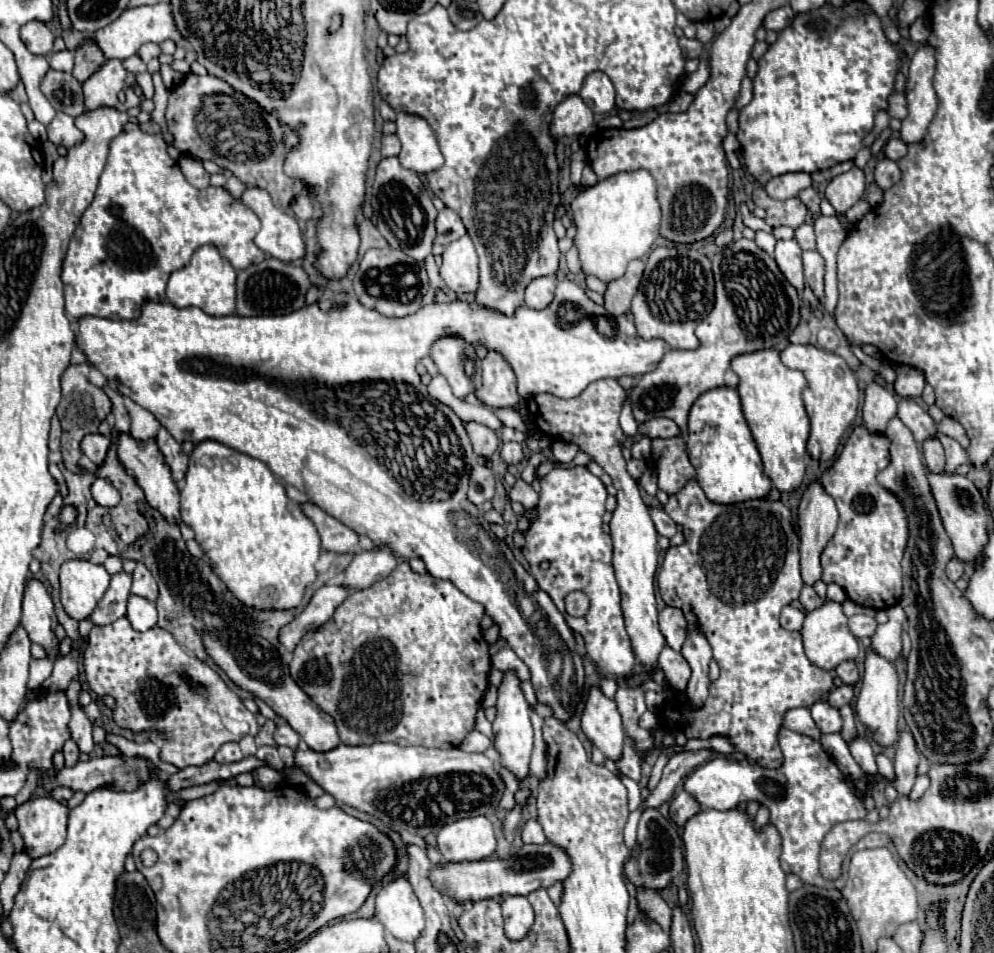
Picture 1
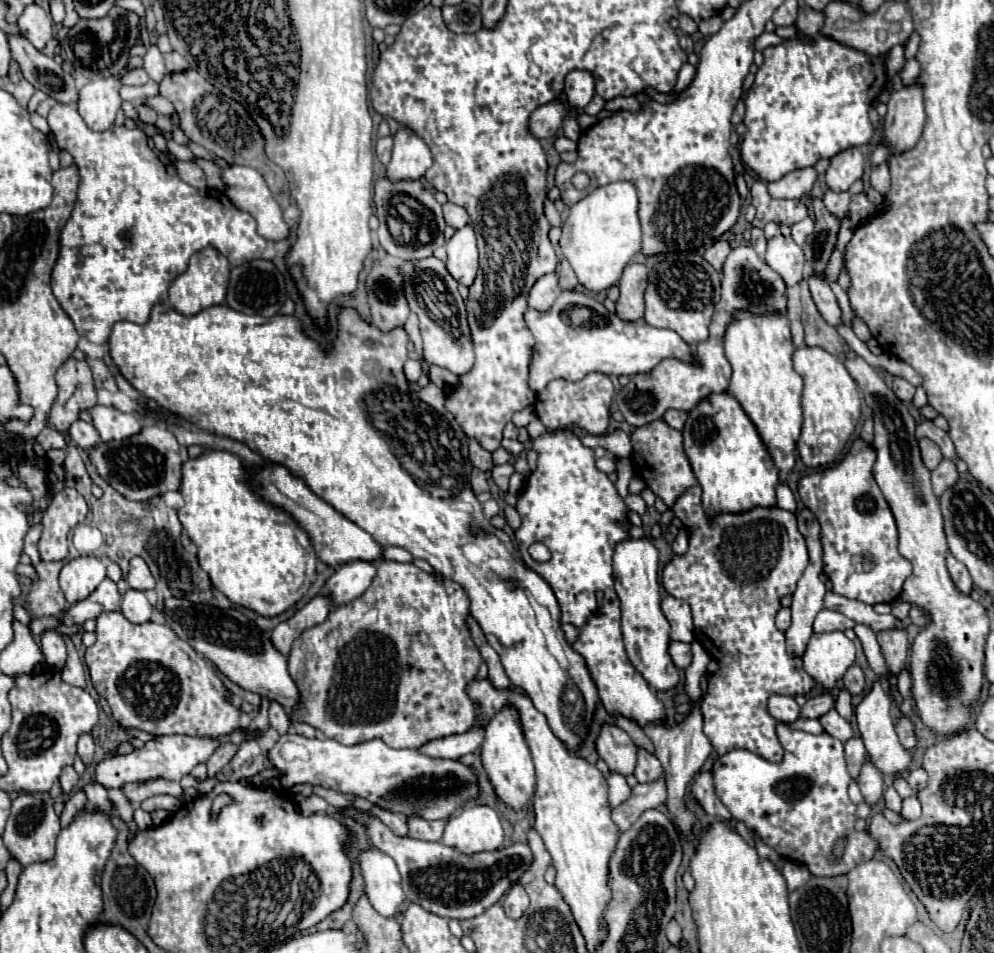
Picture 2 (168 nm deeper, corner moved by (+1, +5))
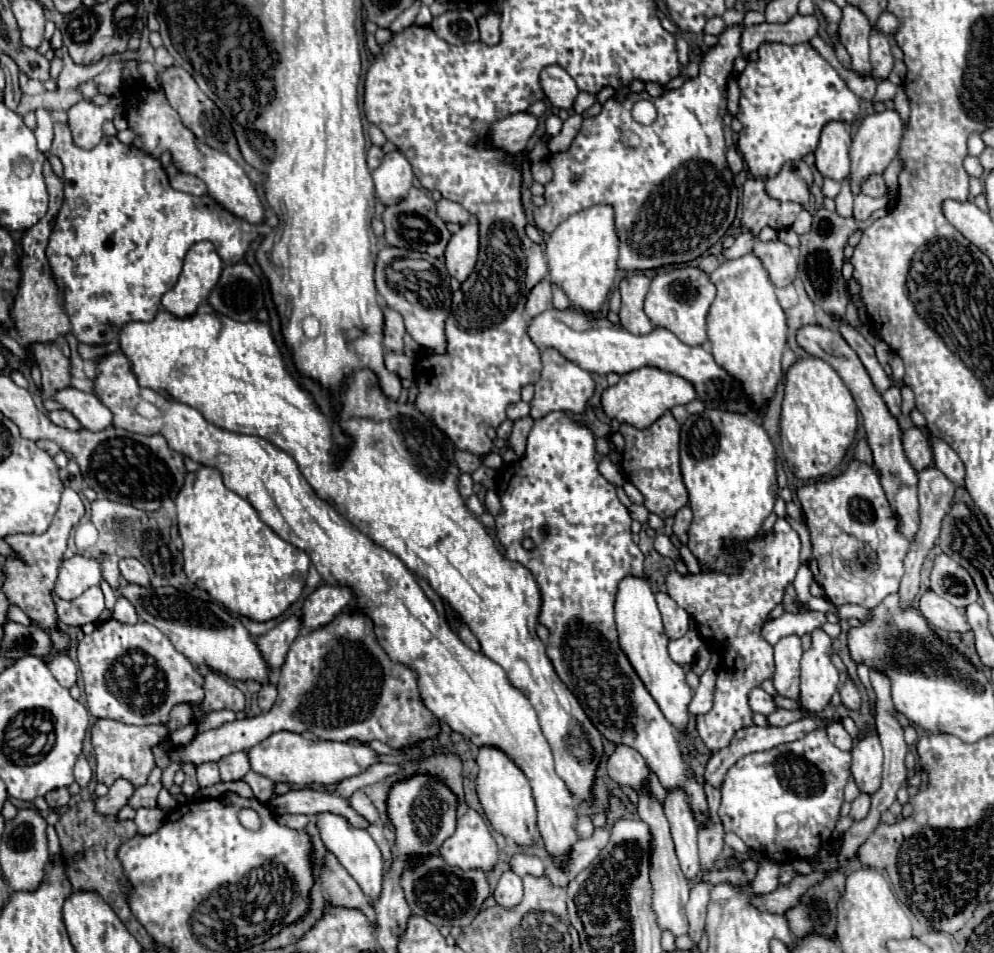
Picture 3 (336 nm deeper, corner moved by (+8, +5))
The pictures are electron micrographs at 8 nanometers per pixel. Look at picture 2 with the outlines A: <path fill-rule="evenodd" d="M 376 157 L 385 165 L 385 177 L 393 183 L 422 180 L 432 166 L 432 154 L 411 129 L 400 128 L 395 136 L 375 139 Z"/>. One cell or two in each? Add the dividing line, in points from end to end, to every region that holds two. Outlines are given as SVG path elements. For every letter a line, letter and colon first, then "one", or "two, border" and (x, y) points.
A: two, border (393, 137), (390, 158), (386, 165)

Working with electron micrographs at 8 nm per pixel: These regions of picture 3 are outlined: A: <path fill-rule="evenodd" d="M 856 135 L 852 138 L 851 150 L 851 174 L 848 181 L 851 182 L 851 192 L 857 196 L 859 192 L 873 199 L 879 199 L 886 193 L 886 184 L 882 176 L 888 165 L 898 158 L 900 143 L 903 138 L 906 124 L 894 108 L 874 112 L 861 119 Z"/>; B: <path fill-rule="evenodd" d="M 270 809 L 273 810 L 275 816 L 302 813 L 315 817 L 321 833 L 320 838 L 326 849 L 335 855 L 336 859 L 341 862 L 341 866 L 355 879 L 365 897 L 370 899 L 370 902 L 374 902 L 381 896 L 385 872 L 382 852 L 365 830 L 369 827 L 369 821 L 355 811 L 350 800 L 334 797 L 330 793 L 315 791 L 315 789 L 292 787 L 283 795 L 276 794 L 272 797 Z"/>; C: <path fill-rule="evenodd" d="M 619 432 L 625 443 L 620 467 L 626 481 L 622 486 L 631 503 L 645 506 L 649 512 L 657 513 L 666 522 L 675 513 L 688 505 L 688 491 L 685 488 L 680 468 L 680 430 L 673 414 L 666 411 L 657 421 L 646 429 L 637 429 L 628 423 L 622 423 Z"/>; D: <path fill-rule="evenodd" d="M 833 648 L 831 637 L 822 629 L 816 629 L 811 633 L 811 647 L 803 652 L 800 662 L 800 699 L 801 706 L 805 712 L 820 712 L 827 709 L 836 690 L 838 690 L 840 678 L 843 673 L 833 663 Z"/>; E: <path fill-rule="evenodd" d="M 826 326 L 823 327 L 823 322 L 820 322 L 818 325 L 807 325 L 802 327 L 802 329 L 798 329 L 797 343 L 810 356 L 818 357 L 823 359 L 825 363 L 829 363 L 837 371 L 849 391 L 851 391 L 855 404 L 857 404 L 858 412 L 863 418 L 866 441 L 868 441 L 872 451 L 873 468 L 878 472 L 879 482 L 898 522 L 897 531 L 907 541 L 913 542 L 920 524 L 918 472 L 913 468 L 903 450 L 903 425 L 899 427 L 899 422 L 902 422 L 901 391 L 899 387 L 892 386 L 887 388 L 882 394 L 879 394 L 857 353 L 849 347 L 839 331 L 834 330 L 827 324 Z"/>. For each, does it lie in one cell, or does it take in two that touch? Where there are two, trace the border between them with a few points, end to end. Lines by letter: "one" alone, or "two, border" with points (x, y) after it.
A: two, border (881, 174), (871, 174), (859, 186), (860, 191)
B: two, border (315, 817), (323, 812), (332, 812), (342, 816), (350, 824), (364, 830)
C: two, border (626, 480), (642, 494), (644, 503)
D: one
E: two, border (882, 394), (882, 400), (888, 410), (900, 419)

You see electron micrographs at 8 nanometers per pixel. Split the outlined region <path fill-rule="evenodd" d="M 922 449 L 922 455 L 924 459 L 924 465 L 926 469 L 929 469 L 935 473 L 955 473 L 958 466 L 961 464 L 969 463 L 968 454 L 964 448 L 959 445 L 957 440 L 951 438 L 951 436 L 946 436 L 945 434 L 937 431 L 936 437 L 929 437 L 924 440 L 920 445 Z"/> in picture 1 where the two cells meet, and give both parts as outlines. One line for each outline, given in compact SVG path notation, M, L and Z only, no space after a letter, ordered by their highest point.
M937 431L936 438L939 439L939 442L941 442L944 448L944 453L946 456L945 473L955 473L958 466L969 463L967 452L959 445L957 440L954 440L951 436L946 436L940 431Z
M929 437L920 445L926 469L935 473L945 473L946 456L944 448L936 437Z

